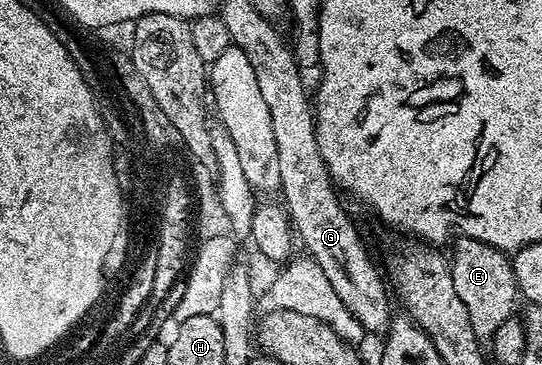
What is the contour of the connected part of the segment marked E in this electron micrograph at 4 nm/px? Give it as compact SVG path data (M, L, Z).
M456 238L455 248L449 251L449 262L453 273L453 285L461 305L469 313L469 325L480 341L490 341L501 329L506 319L516 314L515 306L521 303L519 286L511 268L508 252L499 251L493 245L485 245L476 239Z

